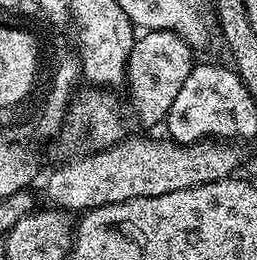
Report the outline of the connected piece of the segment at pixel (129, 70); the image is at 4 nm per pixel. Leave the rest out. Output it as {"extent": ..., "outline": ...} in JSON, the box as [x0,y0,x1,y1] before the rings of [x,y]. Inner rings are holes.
{"extent":[125,31,196,127],"outline":[[[148,31],[139,34],[134,41],[134,48],[128,57],[126,66],[125,90],[130,90],[130,103],[138,114],[138,119],[146,127],[154,127],[163,122],[172,109],[172,101],[176,101],[176,93],[180,93],[180,85],[188,78],[188,73],[196,66],[195,52],[176,33],[171,31]]]}

